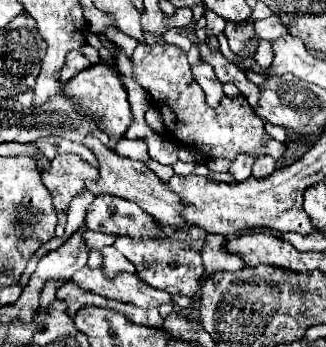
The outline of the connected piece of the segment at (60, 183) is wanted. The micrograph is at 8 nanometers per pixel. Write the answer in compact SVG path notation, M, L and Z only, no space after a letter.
M58 154L50 162L50 166L42 170L44 186L50 190L54 206L56 206L56 214L58 214L56 236L64 234L68 204L80 190L84 190L86 178L96 180L98 170L74 154Z

